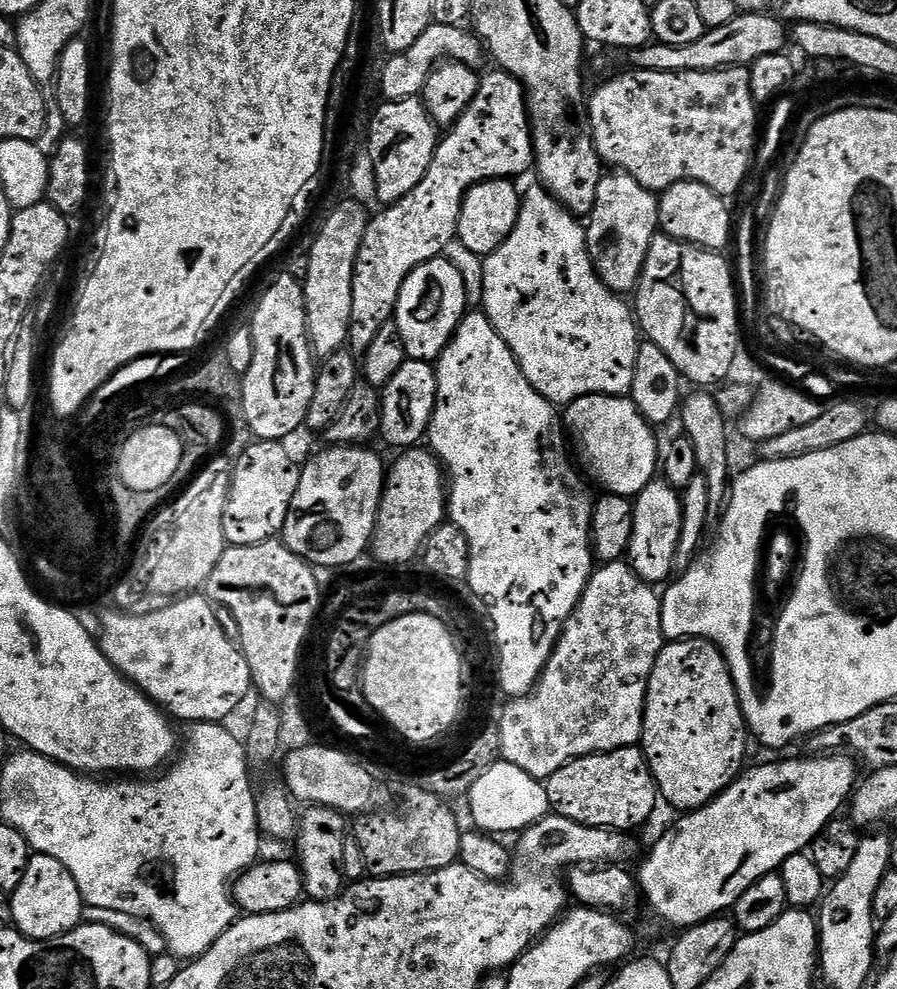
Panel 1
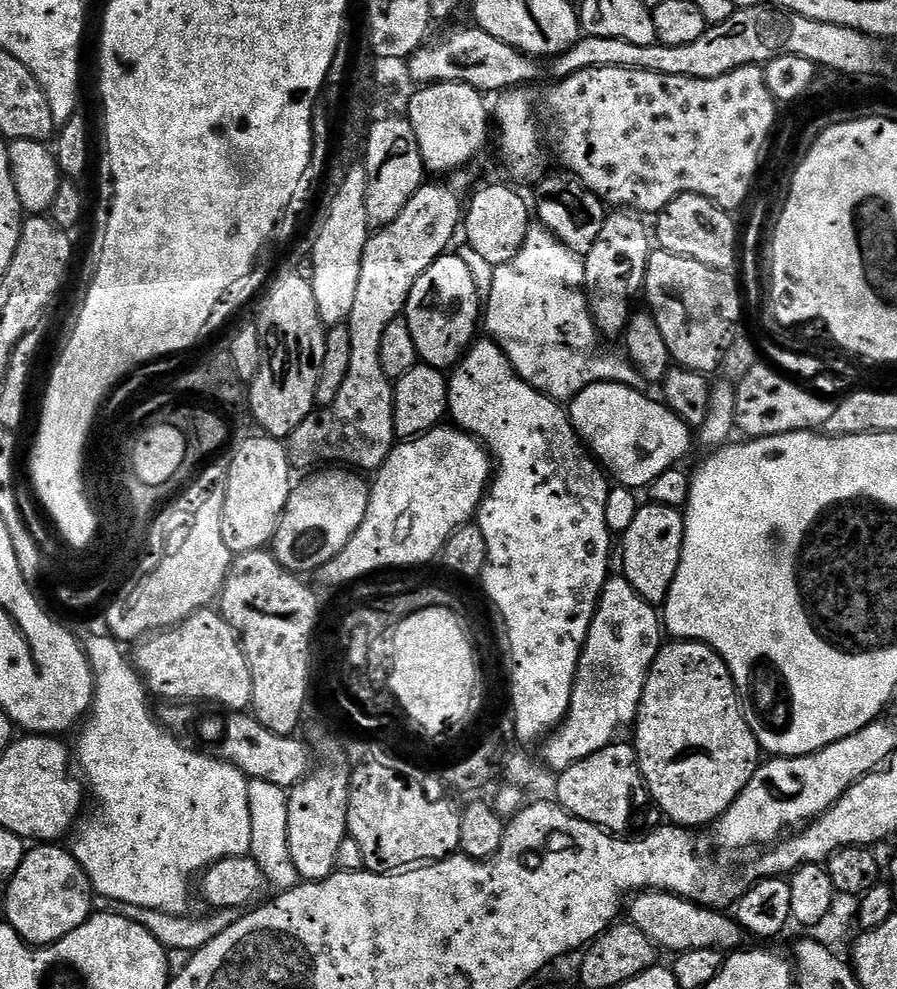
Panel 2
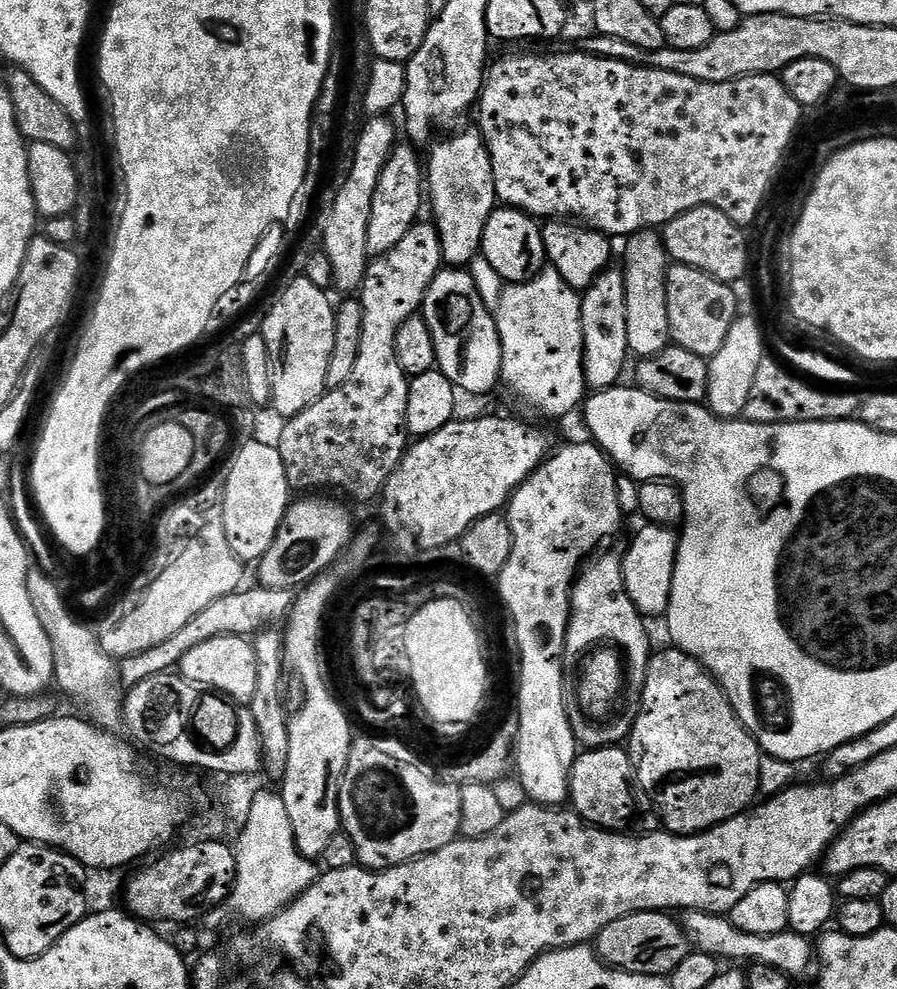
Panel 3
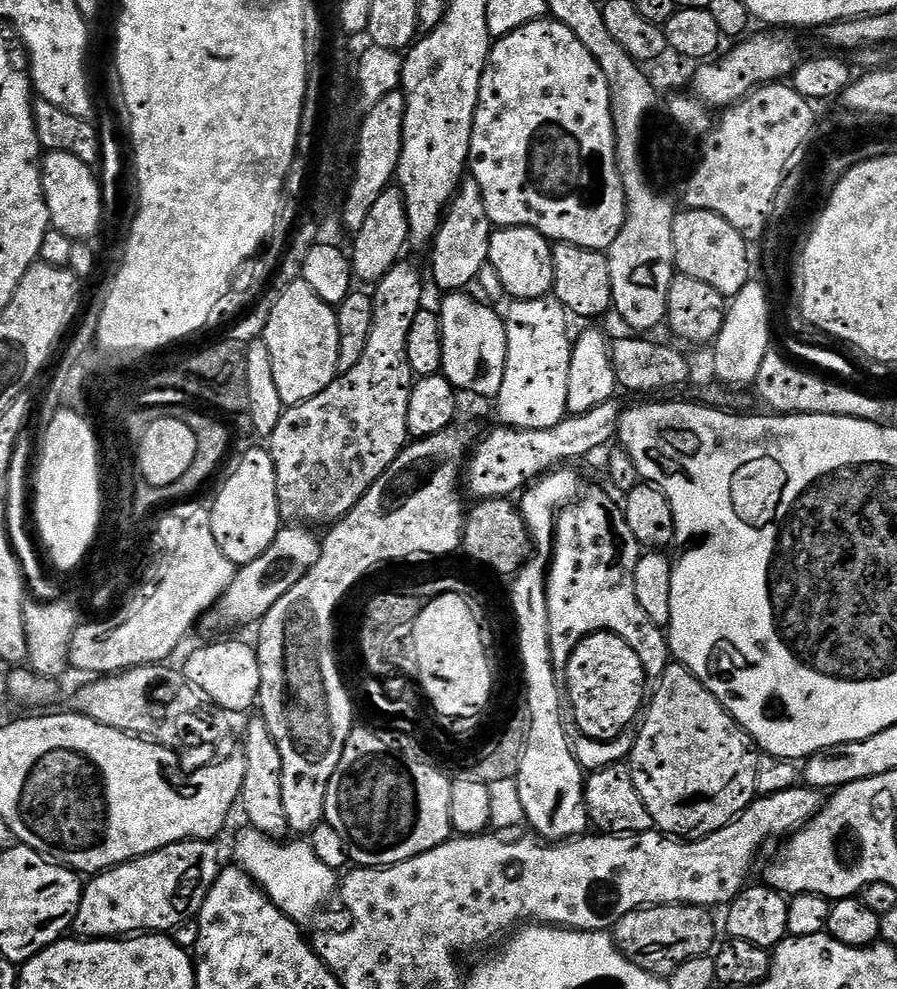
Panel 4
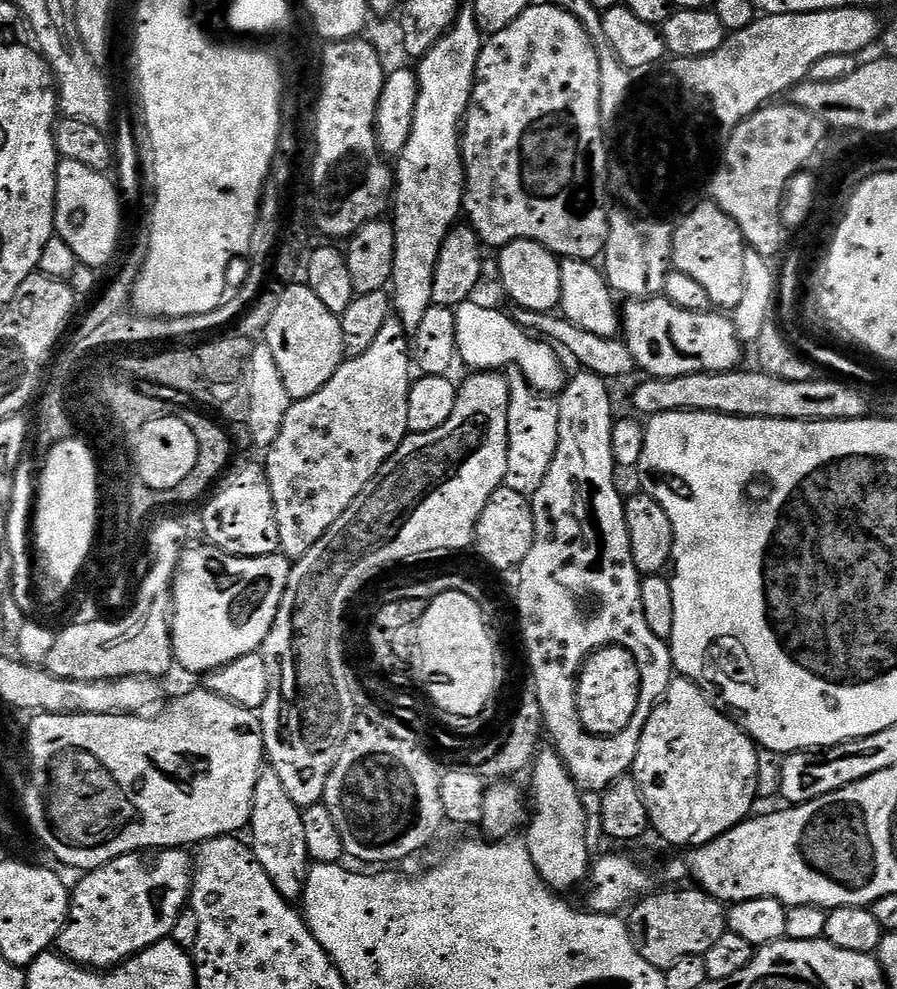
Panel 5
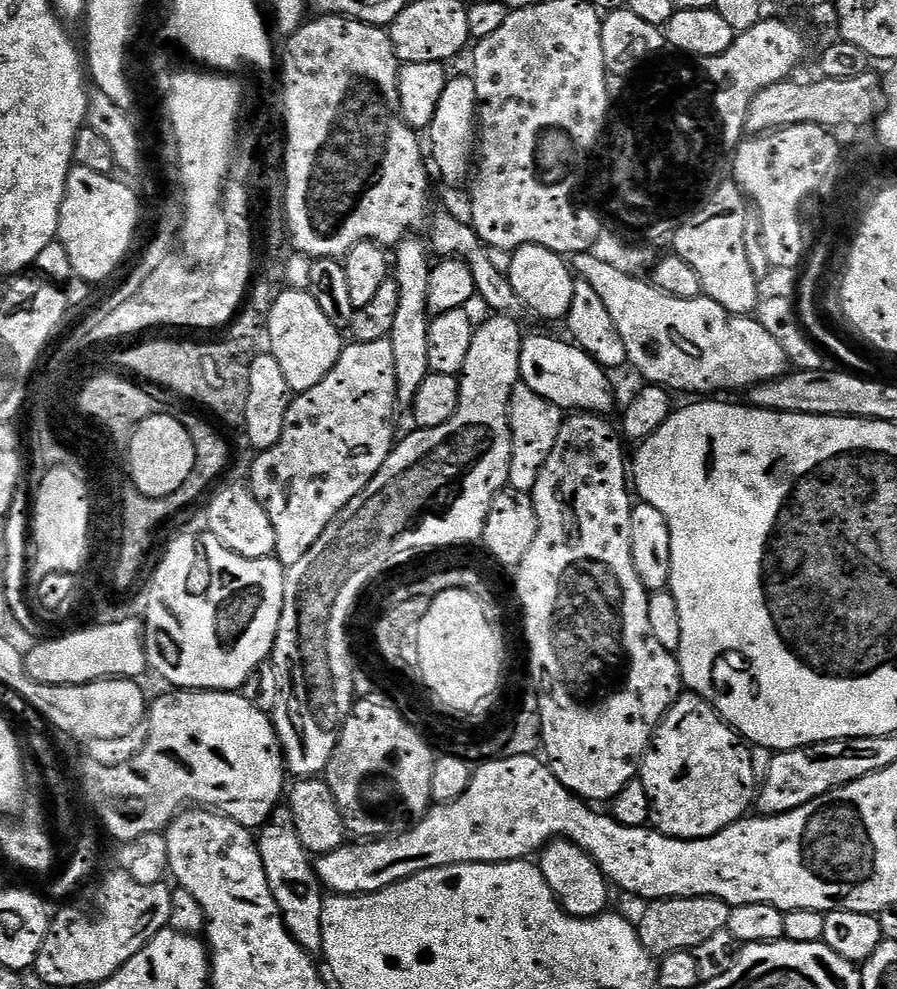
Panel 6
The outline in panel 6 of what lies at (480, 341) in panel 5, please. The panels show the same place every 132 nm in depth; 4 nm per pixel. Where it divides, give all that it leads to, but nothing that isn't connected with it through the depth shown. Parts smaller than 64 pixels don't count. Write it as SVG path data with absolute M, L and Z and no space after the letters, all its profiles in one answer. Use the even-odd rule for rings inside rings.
M531 335L525 339L520 351L520 379L523 387L534 390L534 394L542 394L542 398L565 410L608 414L612 408L612 384L608 381L609 373L593 356L583 352L578 345L564 340L559 340L556 336Z

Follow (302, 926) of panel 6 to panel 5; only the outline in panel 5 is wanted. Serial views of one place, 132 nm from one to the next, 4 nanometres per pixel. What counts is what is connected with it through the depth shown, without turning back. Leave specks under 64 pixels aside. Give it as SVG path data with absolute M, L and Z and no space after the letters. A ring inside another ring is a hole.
M270 766L261 771L258 782L254 786L254 802L252 803L252 822L250 825L250 847L256 855L257 862L266 870L270 882L289 902L296 902L304 895L304 881L308 878L310 861L306 846L306 830L302 827L302 809L286 794L286 786L282 786L282 778Z

